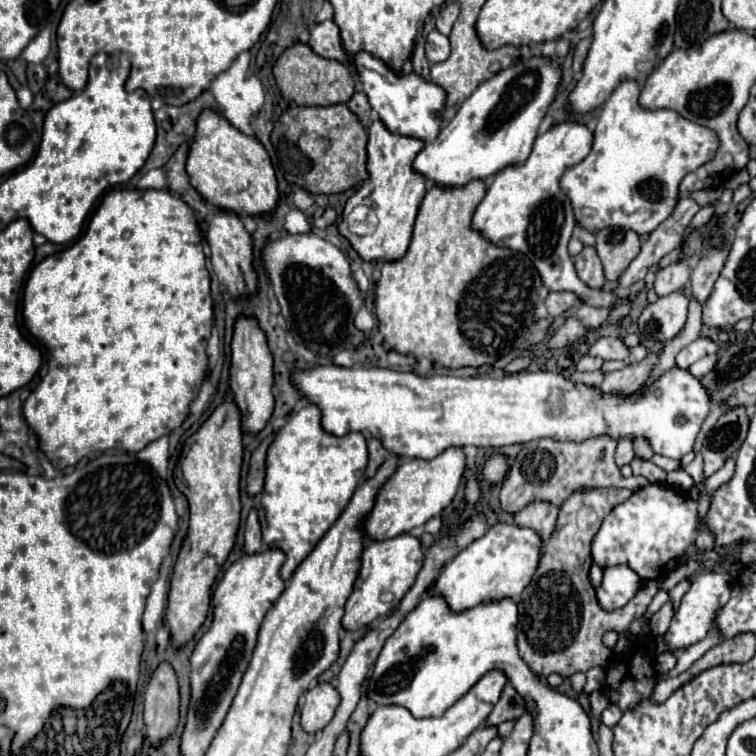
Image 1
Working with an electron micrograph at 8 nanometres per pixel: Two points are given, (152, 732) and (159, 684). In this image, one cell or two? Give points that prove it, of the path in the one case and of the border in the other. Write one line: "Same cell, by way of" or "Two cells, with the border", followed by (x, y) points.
Same cell, by way of (161, 708)

